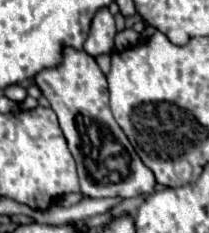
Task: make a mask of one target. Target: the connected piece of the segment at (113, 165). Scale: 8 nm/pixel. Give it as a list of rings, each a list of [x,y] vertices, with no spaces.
[[[65,48],[65,60],[61,66],[43,70],[41,74],[35,76],[37,86],[41,88],[43,96],[49,100],[51,108],[55,110],[61,130],[67,138],[69,152],[73,154],[77,162],[77,174],[79,174],[79,184],[81,184],[81,196],[83,198],[135,198],[141,194],[151,194],[157,186],[155,176],[147,166],[143,166],[141,158],[135,154],[135,148],[115,122],[111,110],[109,110],[109,94],[107,94],[107,80],[105,74],[99,70],[95,58],[91,58],[87,52],[79,52],[73,48]]]

